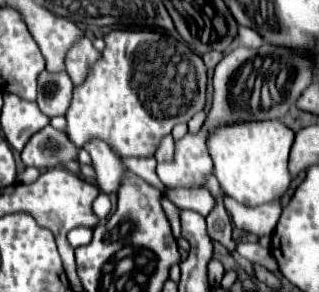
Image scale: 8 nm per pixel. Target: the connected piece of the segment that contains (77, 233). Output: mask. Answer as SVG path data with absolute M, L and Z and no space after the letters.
M76 227L68 233L68 241L72 247L80 247L80 245L86 245L86 241L90 241L90 233L92 229L84 229L84 227Z

